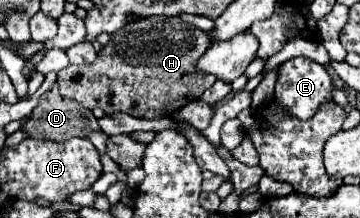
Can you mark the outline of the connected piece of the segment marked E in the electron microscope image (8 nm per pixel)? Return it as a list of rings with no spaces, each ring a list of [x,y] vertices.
[[[295,57],[279,65],[277,69],[277,83],[275,83],[275,97],[273,97],[273,111],[281,113],[285,117],[295,117],[301,121],[311,119],[325,103],[333,101],[333,91],[337,87],[333,85],[331,75],[327,69],[315,61],[309,61],[307,57]]]

